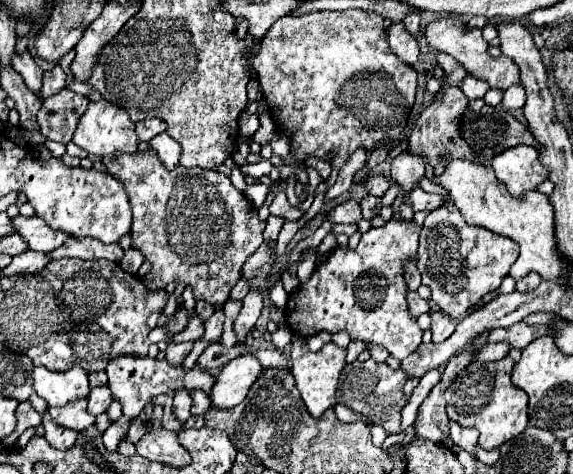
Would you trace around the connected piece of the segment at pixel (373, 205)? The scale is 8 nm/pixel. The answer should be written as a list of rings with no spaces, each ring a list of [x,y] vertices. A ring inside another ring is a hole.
[[[365,195],[361,199],[361,209],[363,209],[363,217],[367,221],[371,221],[375,215],[379,215],[379,209],[381,209],[381,199],[379,197],[373,197],[373,195]]]

